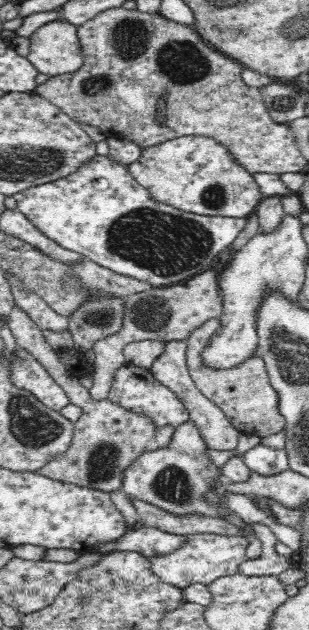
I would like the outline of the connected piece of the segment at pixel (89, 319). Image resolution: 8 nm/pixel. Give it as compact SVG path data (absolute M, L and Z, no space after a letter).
M92 297L69 319L74 347L90 352L94 343L120 331L124 315L123 298Z

